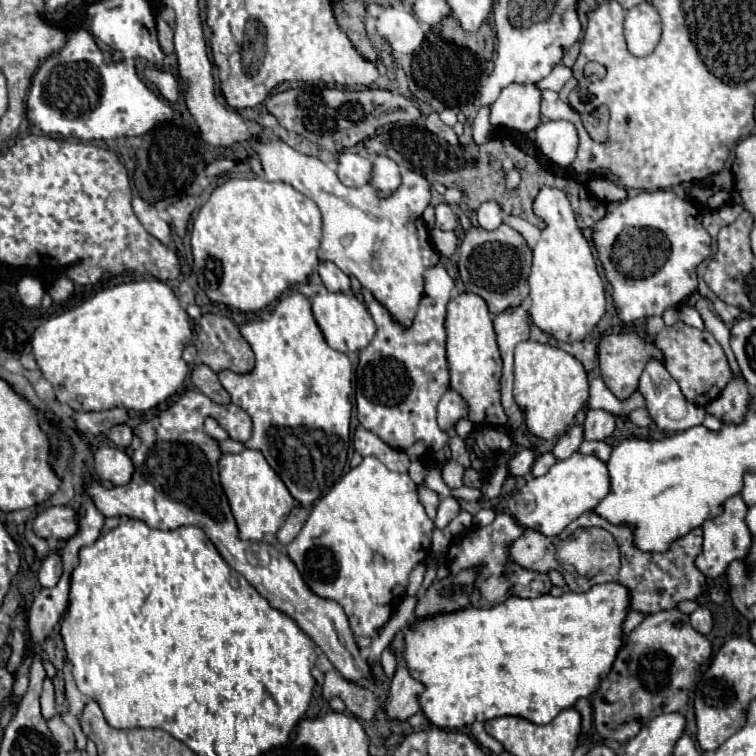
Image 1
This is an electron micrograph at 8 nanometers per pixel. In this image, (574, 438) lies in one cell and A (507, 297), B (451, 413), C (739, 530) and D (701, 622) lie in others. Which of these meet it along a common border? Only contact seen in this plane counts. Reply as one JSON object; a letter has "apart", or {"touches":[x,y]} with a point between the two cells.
{"A":"apart","B":"apart","C":"apart","D":"apart"}

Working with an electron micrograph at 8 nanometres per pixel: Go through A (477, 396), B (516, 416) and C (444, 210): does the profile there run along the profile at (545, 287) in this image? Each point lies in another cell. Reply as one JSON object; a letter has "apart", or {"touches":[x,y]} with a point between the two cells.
{"A":"apart","B":{"touches":[528,314]},"C":"apart"}

